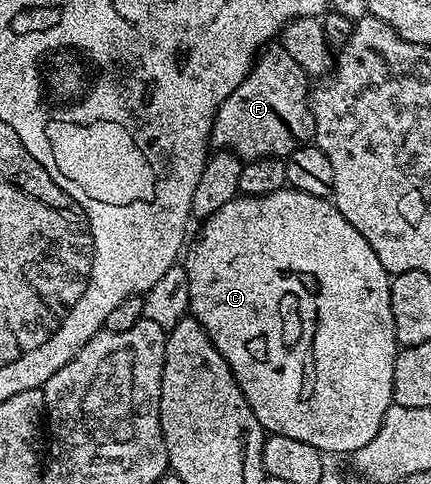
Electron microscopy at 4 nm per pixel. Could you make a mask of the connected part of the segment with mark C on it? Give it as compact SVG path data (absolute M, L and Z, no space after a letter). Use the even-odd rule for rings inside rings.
M293 188L255 198L236 197L199 226L202 227L199 228L194 243L192 238L184 254L190 293L189 313L206 329L212 344L220 352L220 356L224 356L228 368L232 368L232 376L236 376L236 384L240 384L240 392L244 392L244 400L248 400L263 431L267 435L279 434L289 436L291 440L300 440L303 444L312 444L312 448L322 451L326 456L352 456L357 450L364 448L364 444L368 444L368 440L372 440L372 436L380 432L380 424L394 401L392 372L396 368L396 356L400 349L392 320L391 275L386 273L384 264L376 260L372 244L368 244L368 240L364 240L364 236L360 236L360 232L356 232L356 228L352 228L348 220L344 220L330 198L308 196L308 192Z

